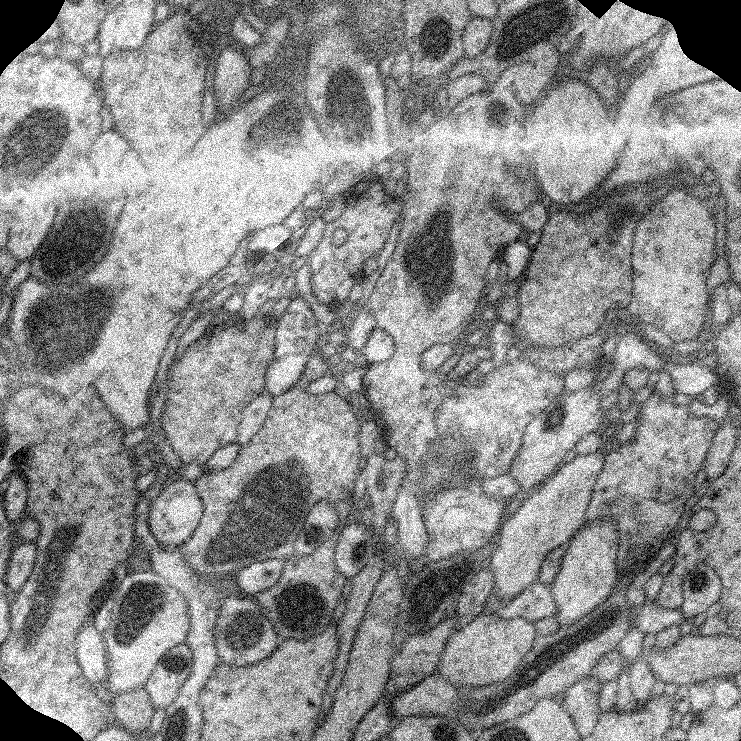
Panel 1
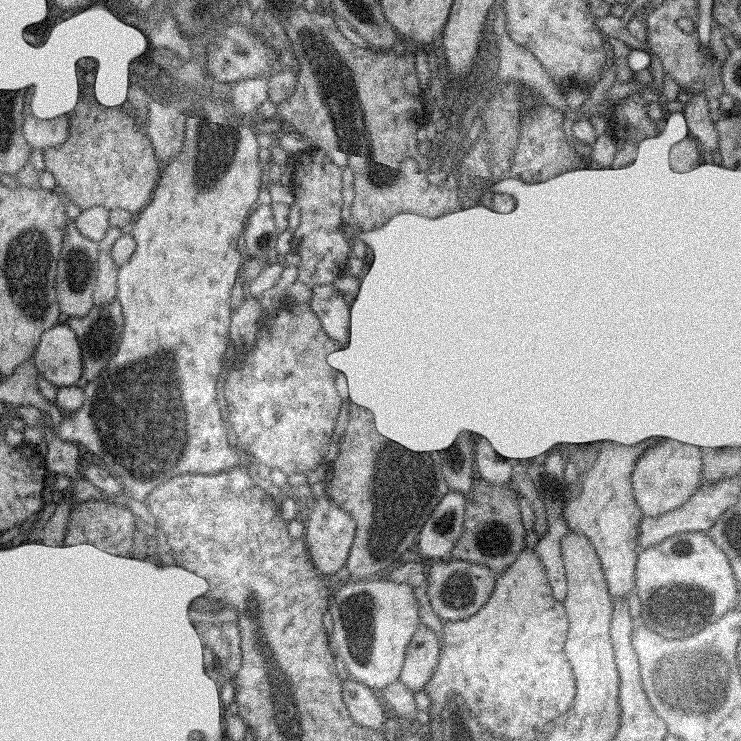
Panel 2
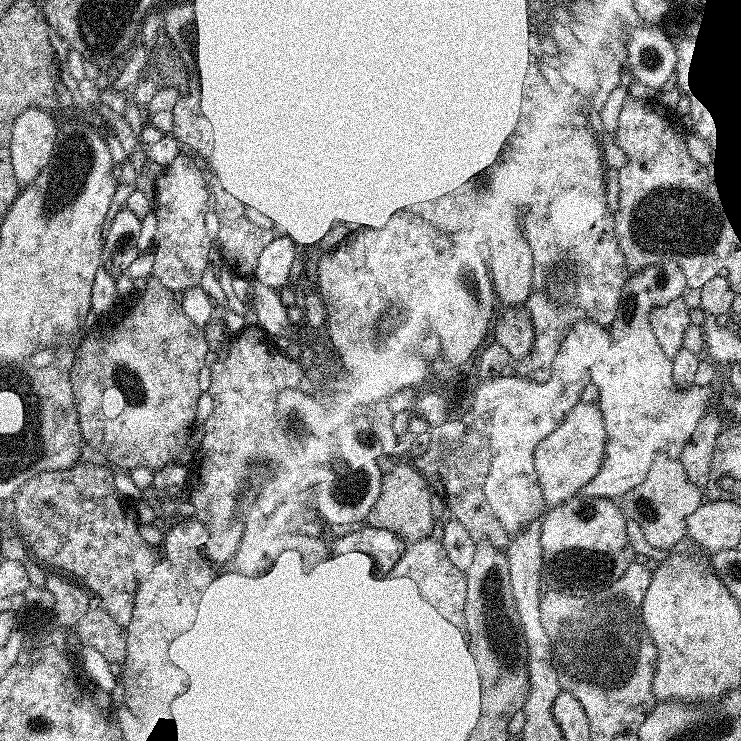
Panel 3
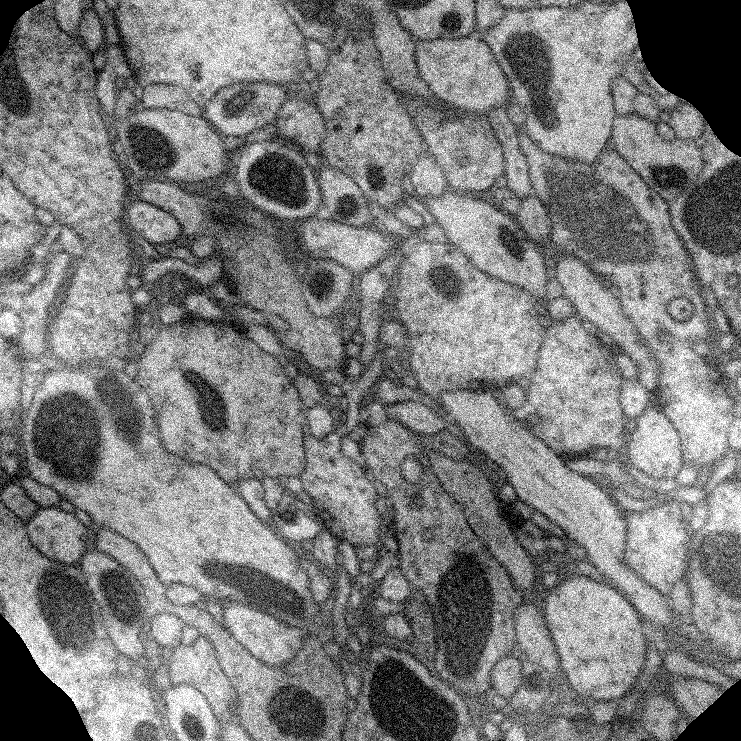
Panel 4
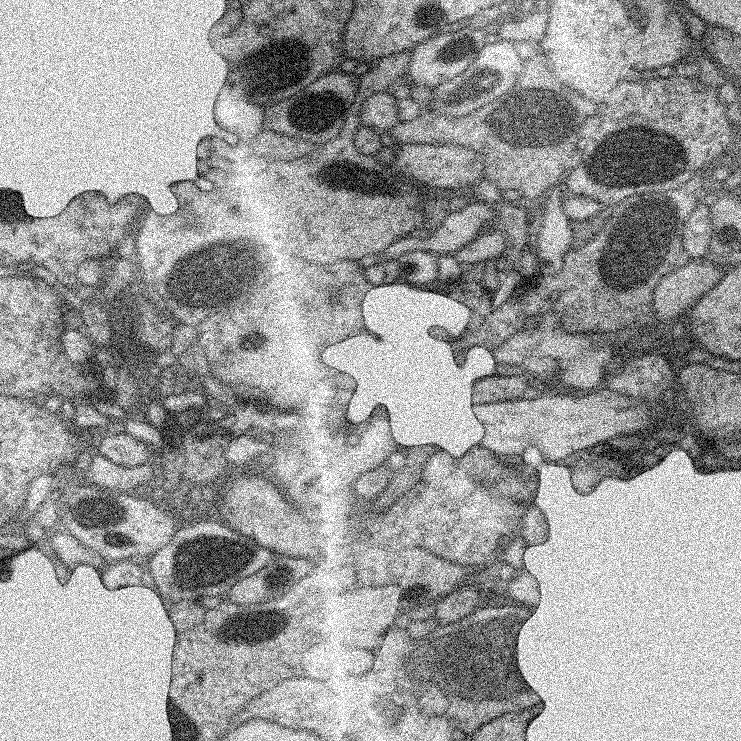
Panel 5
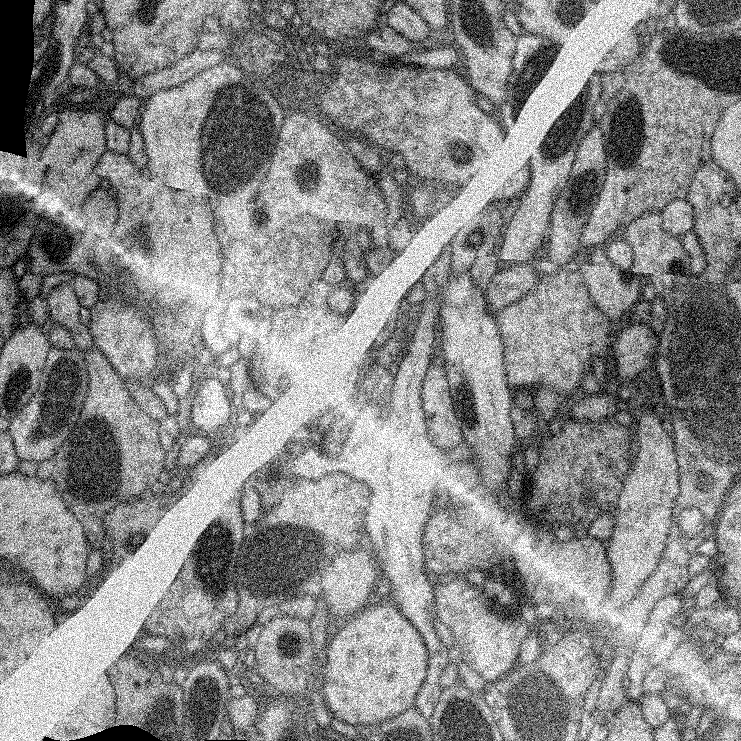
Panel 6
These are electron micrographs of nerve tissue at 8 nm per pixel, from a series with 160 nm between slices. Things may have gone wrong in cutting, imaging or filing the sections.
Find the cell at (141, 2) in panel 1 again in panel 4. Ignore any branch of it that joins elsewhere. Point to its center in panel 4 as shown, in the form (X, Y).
(190, 715)

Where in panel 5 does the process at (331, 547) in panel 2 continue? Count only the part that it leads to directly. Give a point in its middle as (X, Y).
(121, 448)

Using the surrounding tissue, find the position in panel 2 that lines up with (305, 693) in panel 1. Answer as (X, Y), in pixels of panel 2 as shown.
(538, 598)

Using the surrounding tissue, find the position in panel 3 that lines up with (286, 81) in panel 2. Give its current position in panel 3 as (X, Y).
(177, 83)

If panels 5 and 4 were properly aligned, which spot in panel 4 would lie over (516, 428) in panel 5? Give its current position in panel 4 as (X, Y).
(478, 409)

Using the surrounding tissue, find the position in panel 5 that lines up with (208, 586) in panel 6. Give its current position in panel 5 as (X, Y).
(658, 154)

